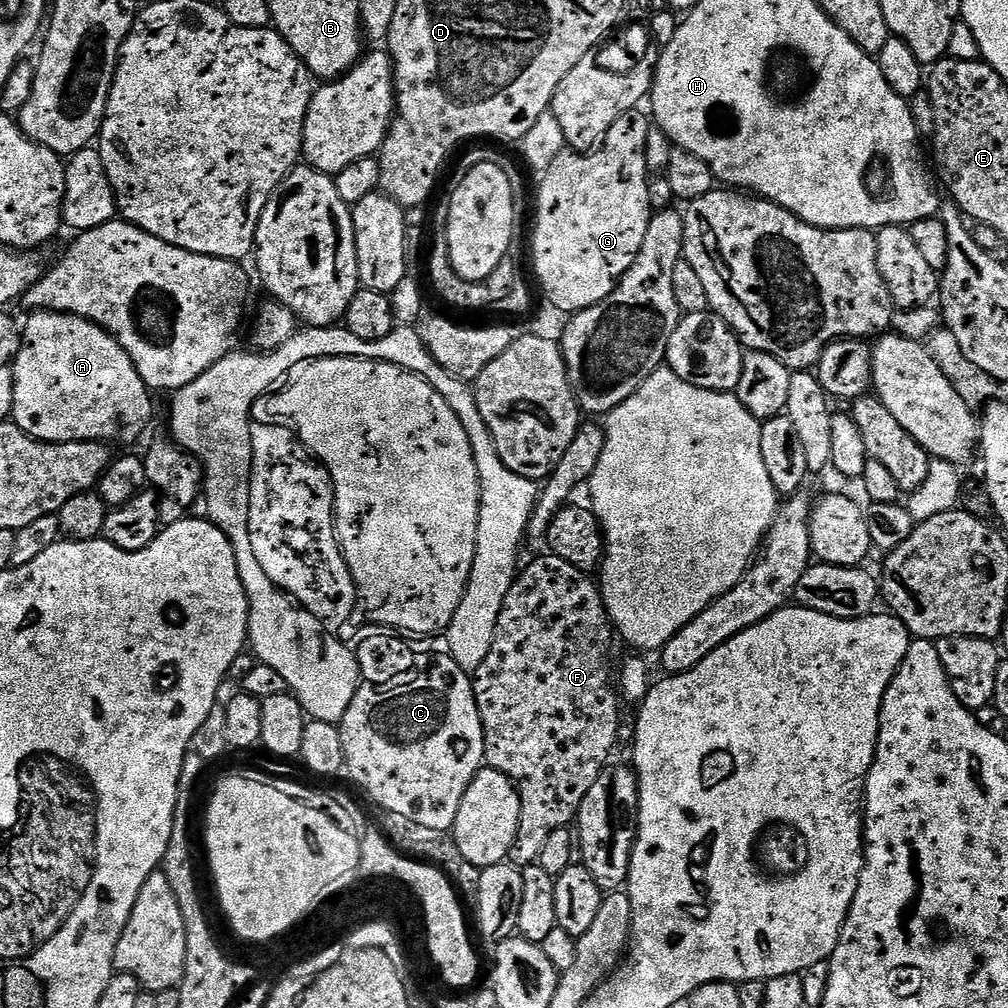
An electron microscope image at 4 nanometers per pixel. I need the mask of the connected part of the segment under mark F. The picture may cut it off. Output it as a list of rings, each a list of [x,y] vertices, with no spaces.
[[[551,554],[543,555],[533,564],[525,563],[517,575],[506,602],[502,602],[490,654],[472,676],[484,727],[487,767],[510,777],[520,792],[518,834],[507,859],[519,870],[535,865],[546,838],[554,830],[569,827],[580,815],[582,802],[609,763],[608,755],[620,732],[622,700],[614,687],[614,672],[612,676],[608,669],[614,625],[608,618],[599,583],[578,566],[570,566],[570,562]]]

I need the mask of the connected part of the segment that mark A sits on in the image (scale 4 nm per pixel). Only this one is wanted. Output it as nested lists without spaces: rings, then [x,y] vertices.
[[[33,311],[28,321],[23,321],[20,333],[20,349],[14,363],[11,365],[14,374],[14,406],[11,419],[21,428],[27,436],[33,436],[36,440],[45,440],[48,444],[65,444],[66,442],[78,442],[79,440],[98,440],[101,442],[113,442],[120,436],[120,432],[140,432],[148,424],[152,416],[152,400],[150,389],[144,385],[130,354],[118,343],[112,335],[102,326],[90,322],[81,316],[74,316],[70,312],[42,312]]]

